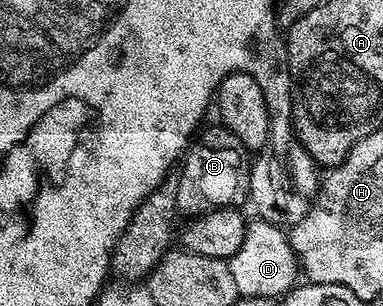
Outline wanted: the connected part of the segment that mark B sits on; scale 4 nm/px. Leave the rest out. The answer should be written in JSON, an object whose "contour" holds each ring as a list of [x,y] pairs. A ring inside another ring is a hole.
{"contour":[[[216,124],[210,128],[203,127],[197,133],[195,142],[187,147],[181,164],[180,174],[177,173],[176,179],[176,202],[177,211],[183,212],[183,217],[193,218],[203,216],[205,212],[211,212],[217,208],[229,208],[231,206],[242,206],[247,203],[250,194],[250,169],[252,167],[252,156],[245,145],[239,140],[238,136],[232,133],[223,125]]]}

